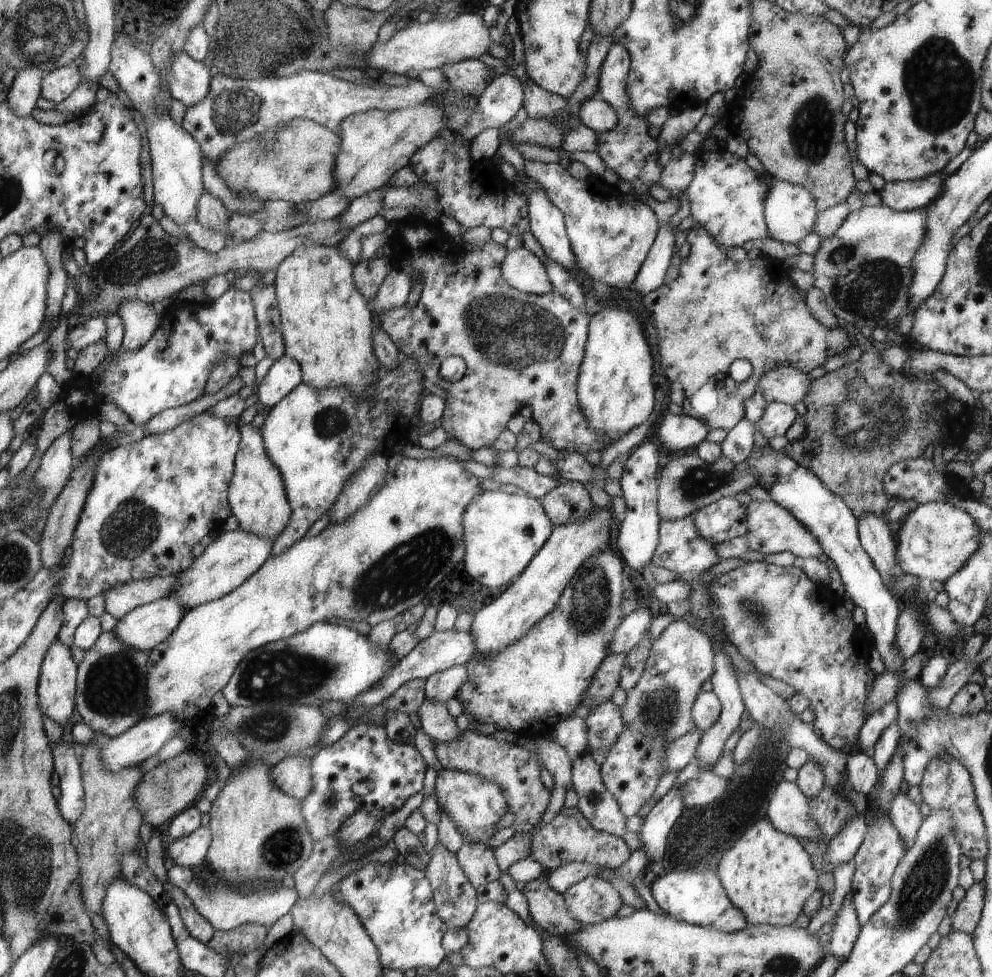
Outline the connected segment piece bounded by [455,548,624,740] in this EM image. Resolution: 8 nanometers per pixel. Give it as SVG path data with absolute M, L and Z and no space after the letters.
M609 548L605 552L590 556L590 559L585 561L581 569L577 572L577 575L573 576L573 581L565 589L554 611L551 611L544 619L534 624L529 629L529 632L526 632L525 636L517 639L508 647L502 648L501 651L494 651L492 655L474 655L472 659L469 659L464 664L467 672L467 680L455 695L455 699L462 703L464 713L469 715L469 717L473 717L478 723L494 724L496 729L515 733L519 737L534 740L538 737L552 735L554 728L562 720L572 717L574 711L583 704L585 692L588 691L590 684L593 682L595 672L601 667L601 663L606 660L606 656L610 656L609 644L613 643L613 636L620 625L620 620L623 618L622 598L624 598L624 586L622 584L624 584L624 566L622 566L622 562L620 562L618 556L614 556L612 552L609 552Z

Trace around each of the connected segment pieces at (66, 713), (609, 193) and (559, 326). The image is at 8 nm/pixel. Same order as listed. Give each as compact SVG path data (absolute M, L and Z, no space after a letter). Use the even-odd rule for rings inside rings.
M57 638L57 640L54 640L41 665L40 691L38 692L38 695L42 696L40 701L41 712L44 712L46 716L64 728L68 724L72 712L74 712L74 694L77 694L76 662L72 660L70 647L64 645Z
M525 160L523 171L540 184L549 200L564 214L577 268L591 280L601 281L612 289L632 287L660 230L652 208L634 195L623 195L615 187L601 183L593 174L577 180L560 163Z
M414 218L413 220L405 220L400 222L393 222L396 236L391 240L394 251L402 251L406 254L405 266L407 268L413 267L413 272L419 272L422 274L423 290L420 294L420 300L416 304L415 308L406 308L406 306L397 307L379 315L379 323L381 328L390 336L390 339L394 342L397 350L415 359L421 372L424 373L425 385L431 386L436 384L440 388L444 388L450 396L448 400L445 400L446 407L442 418L441 428L445 430L446 434L450 436L452 440L458 440L466 448L476 451L483 447L490 448L491 445L498 439L503 431L506 430L509 419L520 412L523 407L530 407L532 409L532 419L541 427L541 441L547 443L550 447L554 447L557 451L567 451L572 453L579 453L585 455L588 452L600 451L602 452L605 447L608 446L607 440L602 439L597 431L594 431L589 426L584 410L582 410L577 398L577 379L580 375L581 365L584 363L585 347L588 343L589 337L589 325L592 323L591 316L584 309L574 307L566 298L556 295L554 292L546 295L530 295L519 292L517 289L511 288L508 282L502 277L502 262L507 256L508 250L503 245L495 244L492 240L488 242L484 247L473 248L472 251L467 252L462 246L458 246L446 233L442 231L439 224L426 223L422 219ZM414 249L423 249L423 256L421 258L413 258L413 254L410 252ZM449 356L459 356L466 361L467 370L466 374L458 382L447 382L444 378L439 376L439 369L442 362L444 362Z

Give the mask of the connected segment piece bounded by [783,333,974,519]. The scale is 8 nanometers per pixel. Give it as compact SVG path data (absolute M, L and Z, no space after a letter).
M860 333L858 340L862 349L859 360L811 382L803 401L808 410L804 416L806 430L801 438L788 442L783 452L798 465L816 473L860 519L866 514L882 517L890 507L892 501L885 492L884 479L894 464L922 457L929 444L962 446L967 435L973 431L974 409L954 399L935 380L911 380L901 371L891 369L883 360L880 346L867 333Z

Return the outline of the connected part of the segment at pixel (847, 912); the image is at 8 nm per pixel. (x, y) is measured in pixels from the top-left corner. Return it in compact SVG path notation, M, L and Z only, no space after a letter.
M851 892L845 897L836 924L833 924L832 938L826 945L827 954L840 961L846 961L852 954L853 947L861 930L856 910L851 902Z

